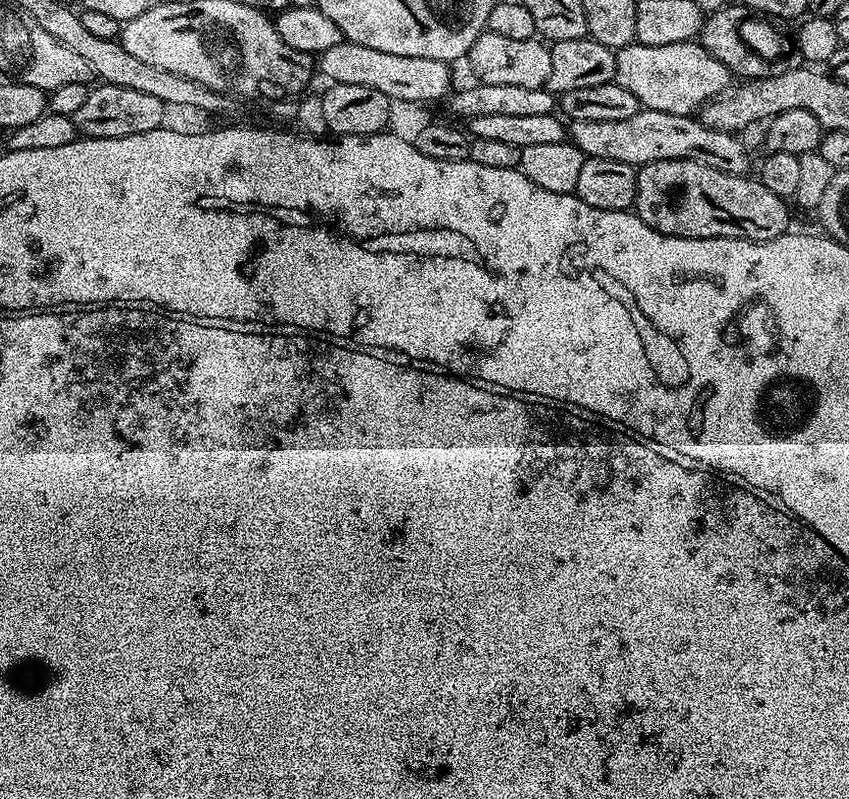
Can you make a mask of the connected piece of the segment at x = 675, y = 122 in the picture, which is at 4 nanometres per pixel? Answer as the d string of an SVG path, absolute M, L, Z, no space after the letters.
M641 107L634 118L622 118L618 122L594 122L593 120L572 120L570 124L571 143L584 151L585 157L612 159L614 162L643 166L663 160L695 160L711 162L723 172L744 174L748 169L748 152L741 137L722 128L712 128L695 115L679 116L666 114L662 110Z

